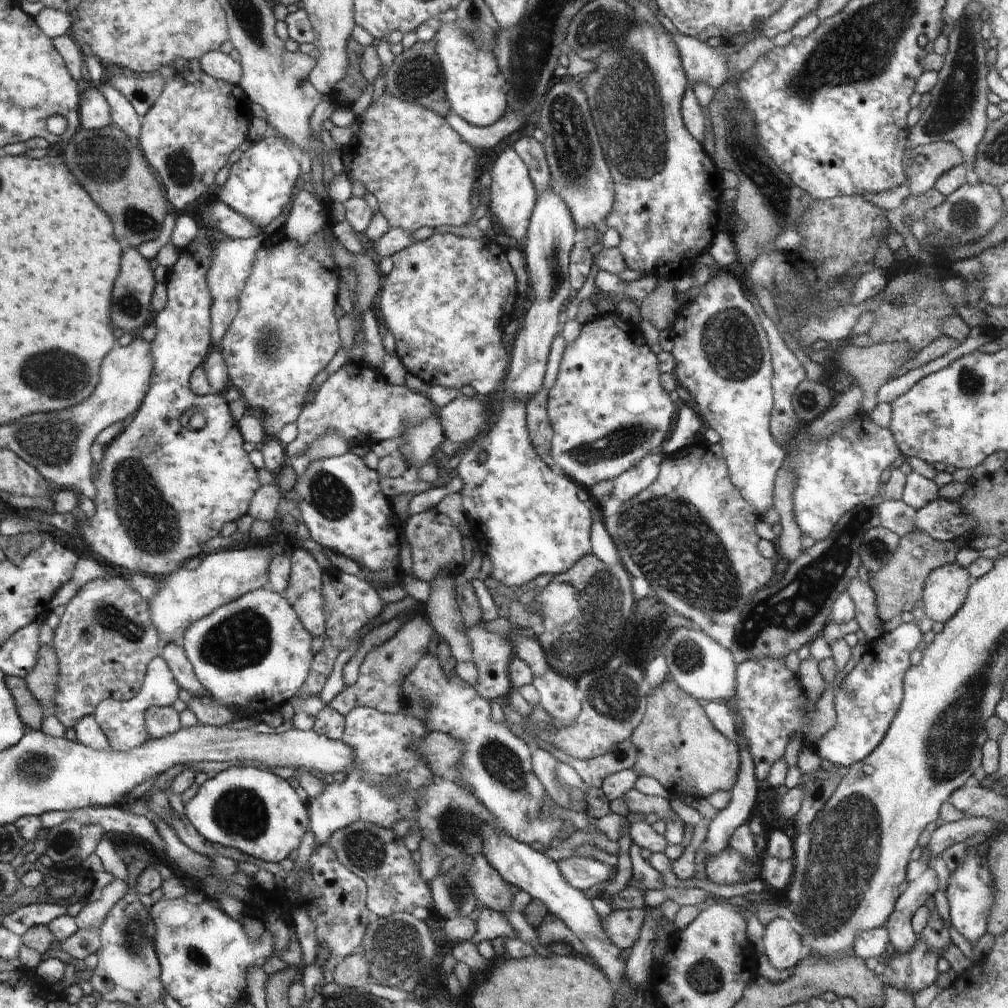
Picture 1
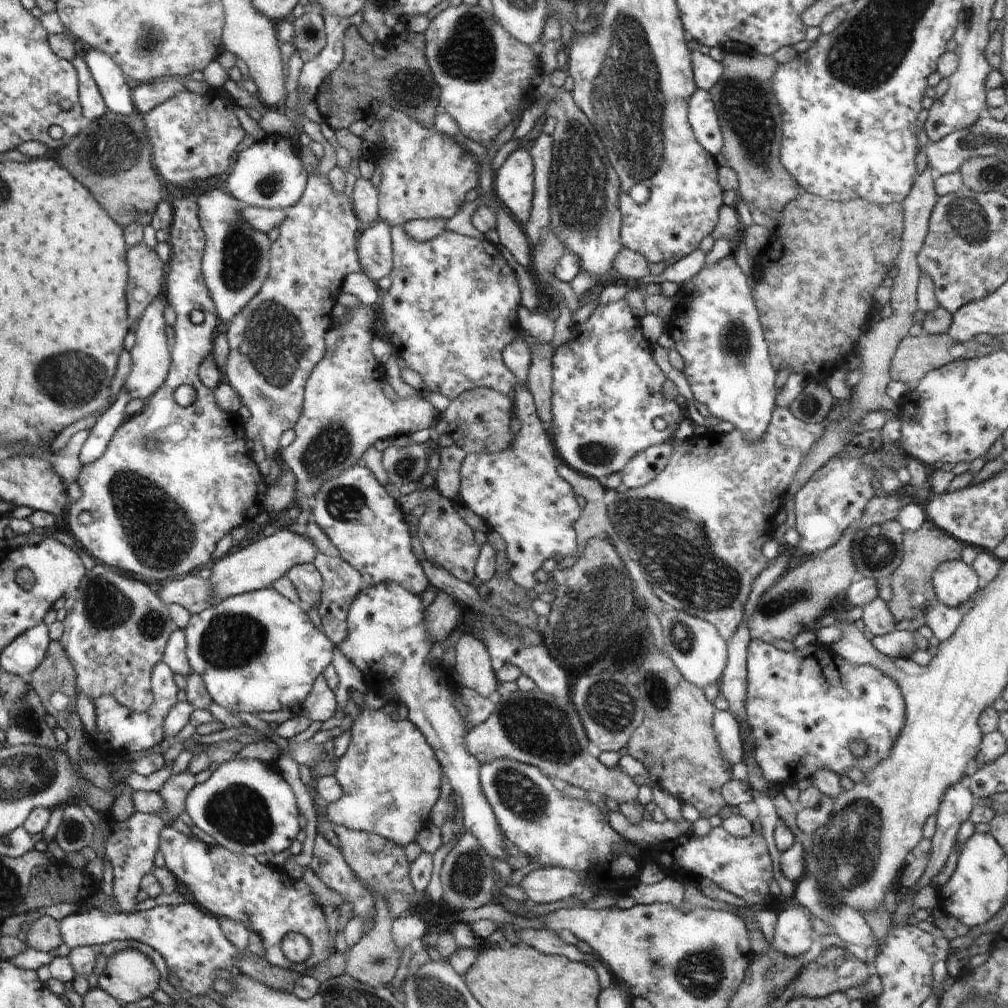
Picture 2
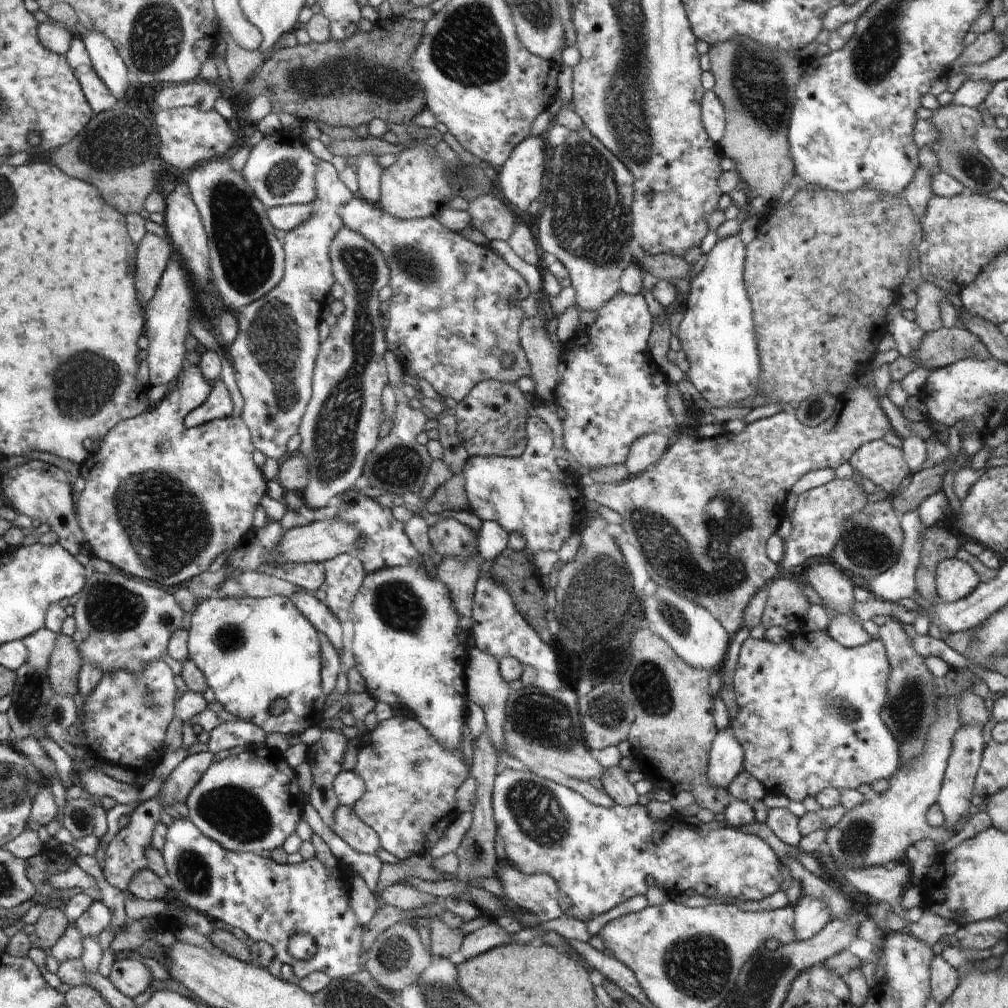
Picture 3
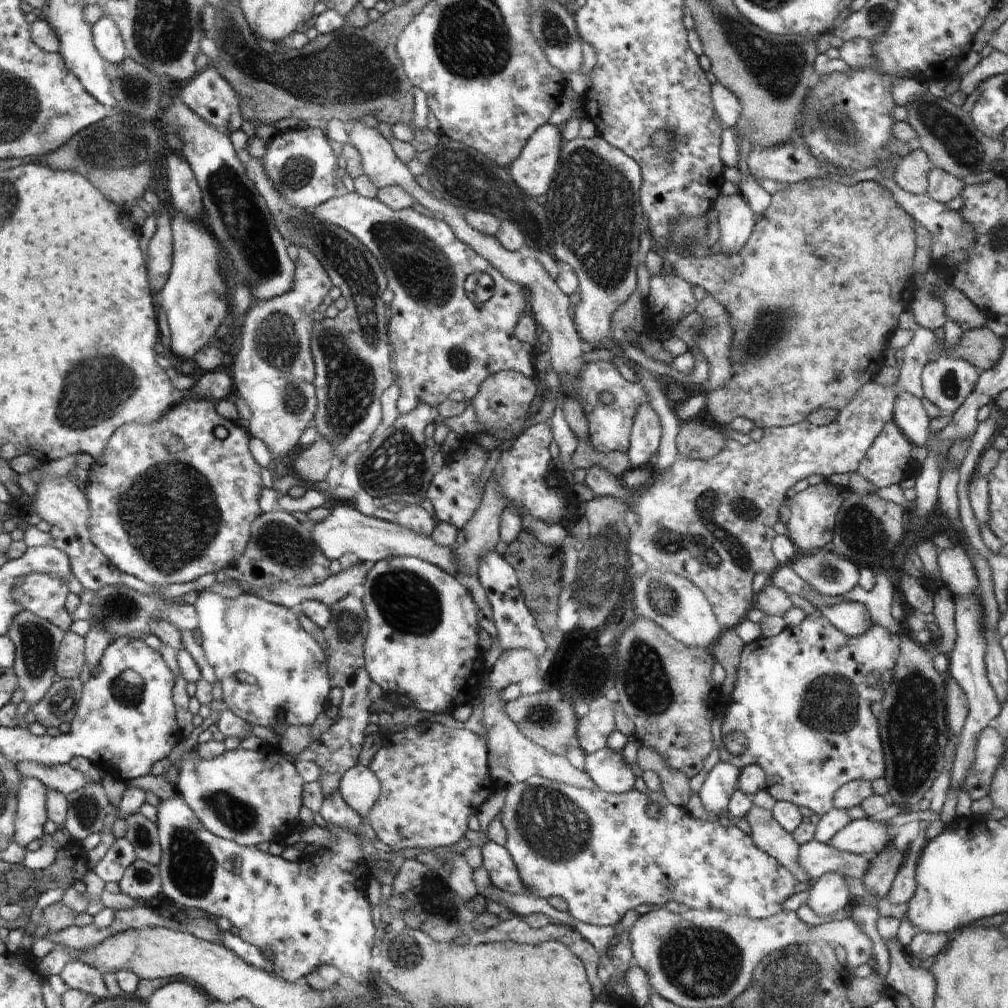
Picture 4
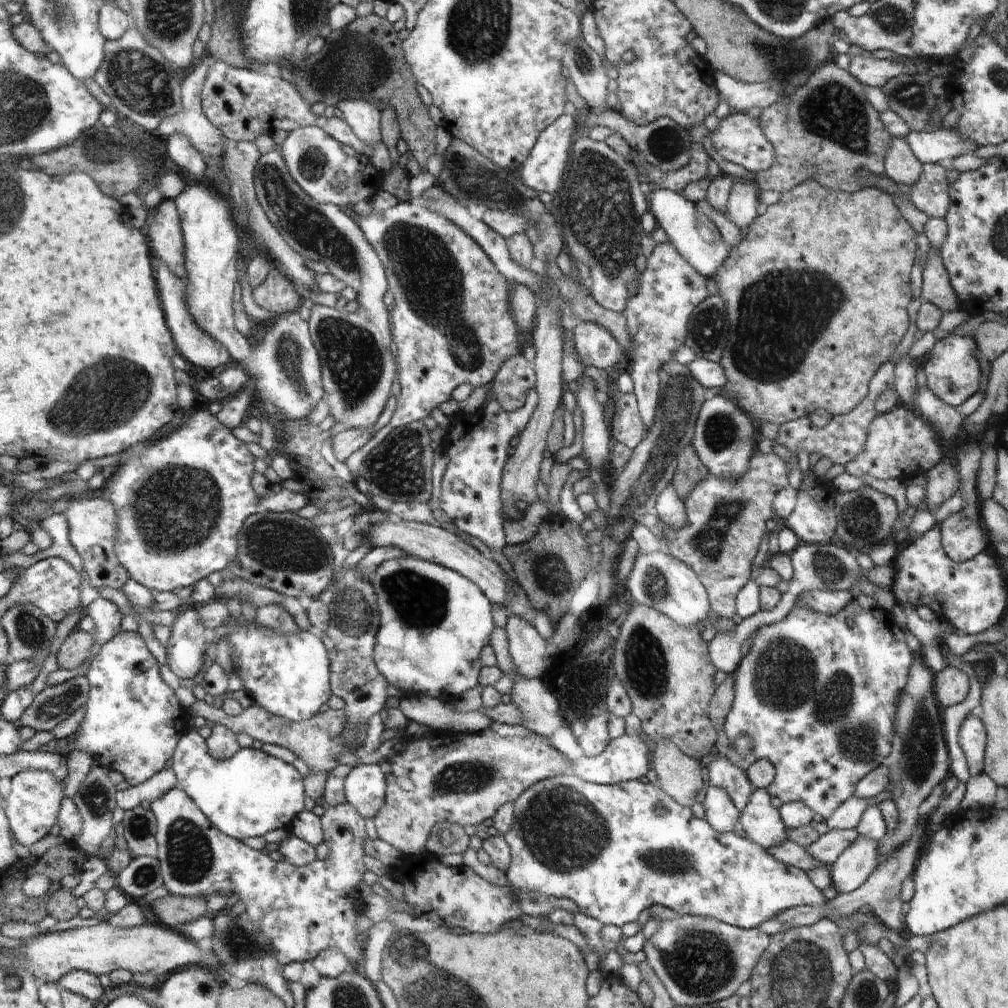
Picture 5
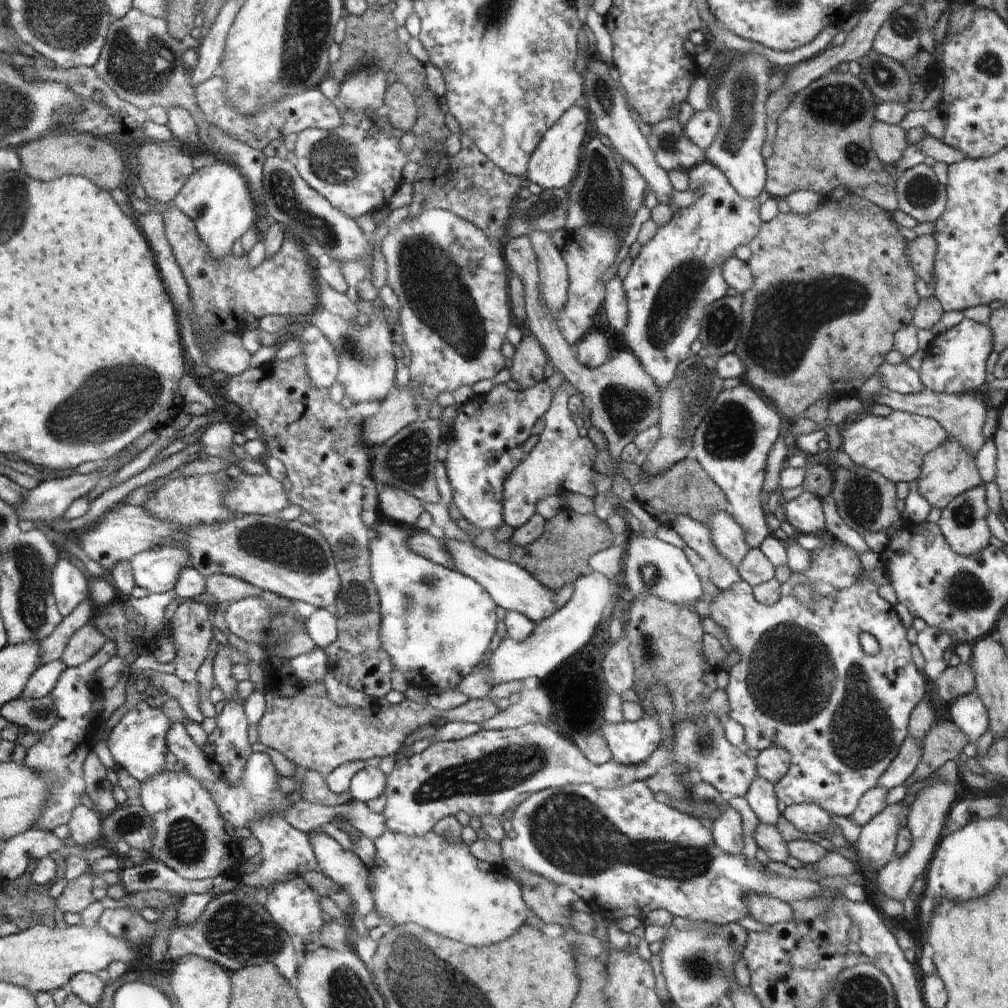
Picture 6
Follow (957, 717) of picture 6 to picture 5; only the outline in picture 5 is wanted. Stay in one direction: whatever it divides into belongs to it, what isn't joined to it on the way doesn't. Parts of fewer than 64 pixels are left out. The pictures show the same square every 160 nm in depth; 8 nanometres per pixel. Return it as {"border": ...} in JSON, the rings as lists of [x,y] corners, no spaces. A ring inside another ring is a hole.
{"border":[[[977,711],[964,718],[959,730],[958,742],[969,764],[969,774],[974,776],[983,770],[985,763],[985,728]]]}

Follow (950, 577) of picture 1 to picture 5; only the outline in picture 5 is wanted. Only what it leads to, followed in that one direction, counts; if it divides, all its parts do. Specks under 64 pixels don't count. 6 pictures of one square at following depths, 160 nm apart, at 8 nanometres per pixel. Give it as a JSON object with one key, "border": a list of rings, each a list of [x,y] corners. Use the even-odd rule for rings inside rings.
{"border":[[[964,511],[947,516],[941,524],[940,539],[945,553],[961,563],[986,550],[990,542],[985,526],[972,520]]]}

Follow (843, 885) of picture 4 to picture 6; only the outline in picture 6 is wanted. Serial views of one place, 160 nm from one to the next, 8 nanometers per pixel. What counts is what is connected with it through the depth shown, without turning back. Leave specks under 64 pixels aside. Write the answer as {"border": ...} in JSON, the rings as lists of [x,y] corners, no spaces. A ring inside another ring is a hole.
{"border":[[[901,797],[896,803],[883,808],[870,822],[861,826],[861,833],[854,846],[861,856],[861,865],[868,874],[875,874],[885,864],[897,857],[895,848],[899,830],[907,826],[909,805]]]}

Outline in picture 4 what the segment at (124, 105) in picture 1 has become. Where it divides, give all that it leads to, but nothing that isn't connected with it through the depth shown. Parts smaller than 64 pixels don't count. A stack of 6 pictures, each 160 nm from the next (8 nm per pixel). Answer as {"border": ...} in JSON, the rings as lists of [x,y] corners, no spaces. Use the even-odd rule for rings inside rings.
{"border":[[[102,17],[93,24],[93,42],[103,59],[111,63],[120,62],[126,55],[121,30],[110,17]]]}

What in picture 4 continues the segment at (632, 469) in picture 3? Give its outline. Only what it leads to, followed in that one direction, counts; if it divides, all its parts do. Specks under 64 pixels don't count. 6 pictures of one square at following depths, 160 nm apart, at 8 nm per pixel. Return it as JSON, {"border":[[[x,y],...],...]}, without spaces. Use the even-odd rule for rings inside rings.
{"border":[[[646,401],[636,411],[627,453],[632,468],[644,467],[654,461],[659,448],[663,428],[654,410]]]}

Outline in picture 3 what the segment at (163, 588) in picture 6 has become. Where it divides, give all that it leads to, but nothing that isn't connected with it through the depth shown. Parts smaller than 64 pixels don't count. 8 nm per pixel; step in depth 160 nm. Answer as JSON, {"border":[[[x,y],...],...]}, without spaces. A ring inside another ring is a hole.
{"border":[[[185,362],[182,376],[175,383],[169,384],[170,392],[161,401],[137,417],[130,417],[118,422],[104,440],[100,442],[100,450],[89,452],[88,456],[80,464],[79,474],[86,480],[86,485],[84,490],[76,495],[78,522],[96,558],[110,562],[122,573],[130,574],[131,577],[143,578],[144,581],[158,582],[159,585],[163,584],[168,588],[178,586],[178,584],[183,584],[194,578],[197,574],[208,571],[210,562],[216,556],[220,556],[222,552],[236,550],[243,540],[242,536],[249,532],[250,526],[252,526],[254,510],[260,504],[262,496],[266,494],[266,480],[264,480],[262,472],[253,461],[256,446],[254,446],[248,424],[242,420],[242,417],[211,420],[195,424],[192,428],[188,428],[184,424],[184,417],[206,402],[208,395],[211,393],[211,385],[212,383],[204,377],[198,365],[195,366],[190,362]]]}

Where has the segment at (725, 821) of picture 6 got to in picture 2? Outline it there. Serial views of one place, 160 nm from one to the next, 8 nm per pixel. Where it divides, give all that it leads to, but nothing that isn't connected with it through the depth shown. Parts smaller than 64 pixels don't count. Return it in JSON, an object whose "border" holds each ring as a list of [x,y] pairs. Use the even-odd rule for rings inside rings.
{"border":[[[715,709],[713,729],[722,756],[732,770],[732,767],[743,762],[745,757],[739,724],[730,710],[719,711]]]}

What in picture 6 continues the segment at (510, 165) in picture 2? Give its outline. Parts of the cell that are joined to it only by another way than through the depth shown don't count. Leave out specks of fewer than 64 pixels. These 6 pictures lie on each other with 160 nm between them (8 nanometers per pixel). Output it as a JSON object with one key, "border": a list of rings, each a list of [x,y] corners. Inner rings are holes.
{"border":[[[579,104],[566,110],[566,118],[546,134],[546,142],[538,147],[538,154],[534,154],[534,162],[530,163],[530,174],[526,174],[528,183],[535,182],[544,189],[560,189],[566,187],[566,182],[576,178],[580,166],[580,148],[586,136],[588,126],[588,114],[586,108]]]}

